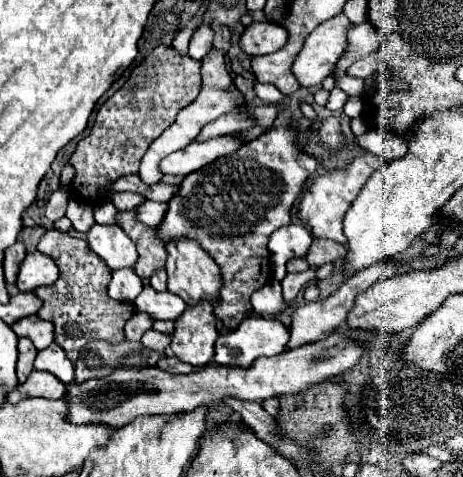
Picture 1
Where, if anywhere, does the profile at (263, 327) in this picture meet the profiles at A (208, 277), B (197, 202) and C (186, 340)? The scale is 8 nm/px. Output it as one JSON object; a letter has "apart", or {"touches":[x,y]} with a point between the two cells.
{"A":"apart","B":{"touches":[243,320]},"C":{"touches":[214,349]}}

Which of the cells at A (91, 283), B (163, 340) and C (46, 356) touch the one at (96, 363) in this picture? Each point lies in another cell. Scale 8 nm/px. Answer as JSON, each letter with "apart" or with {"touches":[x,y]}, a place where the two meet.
{"A":{"touches":[94,341]},"B":{"touches":[151,349]},"C":{"touches":[74,372]}}

